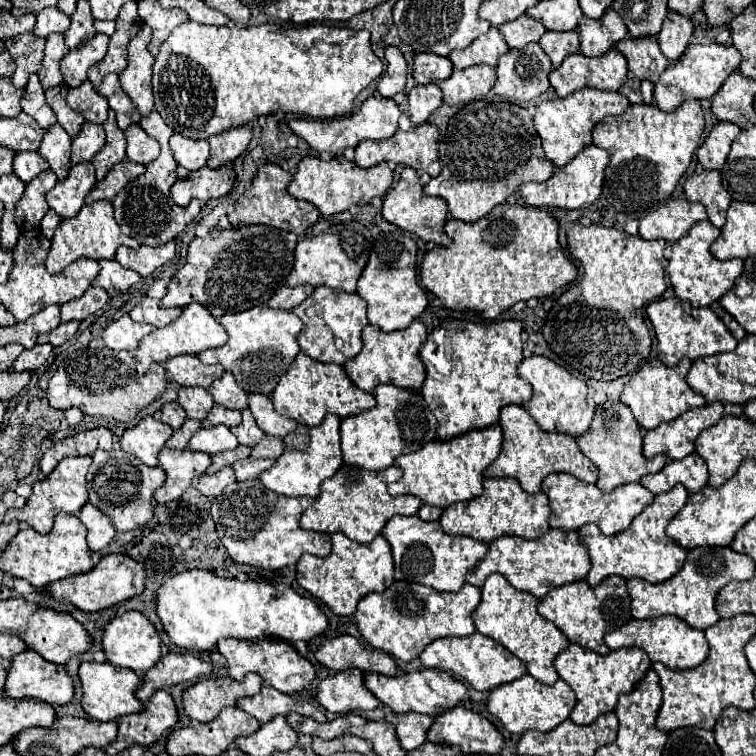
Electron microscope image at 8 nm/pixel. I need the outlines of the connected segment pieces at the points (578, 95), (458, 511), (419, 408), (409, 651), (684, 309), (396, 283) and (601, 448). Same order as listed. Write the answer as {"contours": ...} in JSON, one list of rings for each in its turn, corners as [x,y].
{"contours":[[[[585,86],[567,98],[555,98],[549,102],[541,102],[535,108],[533,124],[543,144],[543,154],[547,160],[553,162],[553,166],[565,166],[569,160],[573,160],[585,146],[591,144],[591,130],[595,124],[607,116],[619,116],[629,108],[629,100],[621,96],[619,92],[605,92],[591,86]]],[[[487,478],[483,482],[483,494],[469,500],[457,502],[443,510],[439,524],[449,536],[469,536],[479,542],[493,542],[499,536],[519,536],[525,540],[539,538],[549,530],[549,498],[539,494],[527,494],[517,480],[509,478]]],[[[377,386],[373,396],[377,400],[373,410],[341,420],[341,450],[345,464],[379,472],[393,466],[397,456],[415,452],[437,438],[437,420],[419,392],[409,392],[395,386]]],[[[395,582],[379,594],[367,594],[355,612],[361,636],[377,650],[391,654],[397,660],[409,662],[417,658],[427,644],[445,636],[469,636],[475,632],[471,612],[477,608],[481,590],[463,584],[459,592],[437,592],[423,584]]],[[[661,298],[647,306],[647,316],[657,336],[657,358],[669,368],[677,366],[681,358],[697,360],[703,356],[733,352],[737,346],[737,340],[711,308],[693,308],[689,302],[679,298]]],[[[375,208],[373,218],[367,222],[367,228],[373,236],[373,250],[359,278],[357,294],[363,300],[367,300],[369,324],[377,326],[381,332],[403,330],[413,320],[417,320],[429,304],[427,292],[417,284],[417,272],[415,272],[417,244],[409,232],[403,232],[401,228],[385,222],[379,208]]],[[[613,402],[613,408],[597,408],[589,432],[577,438],[577,446],[597,466],[599,478],[595,486],[605,492],[627,482],[639,482],[645,474],[659,472],[669,462],[665,456],[655,456],[653,460],[647,460],[643,456],[641,428],[623,402]]]]}

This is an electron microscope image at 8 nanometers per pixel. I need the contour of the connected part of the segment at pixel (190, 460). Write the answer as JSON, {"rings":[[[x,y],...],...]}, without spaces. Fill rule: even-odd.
{"rings":[[[163,448],[159,452],[159,466],[165,470],[165,484],[155,492],[155,500],[159,504],[173,502],[181,498],[181,494],[191,486],[191,480],[201,476],[211,464],[209,454],[193,452],[193,450],[169,450]]]}

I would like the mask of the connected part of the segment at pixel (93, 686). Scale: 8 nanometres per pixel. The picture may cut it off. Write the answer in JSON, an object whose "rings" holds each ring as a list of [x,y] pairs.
{"rings":[[[81,662],[79,680],[81,680],[81,690],[83,690],[81,706],[89,718],[107,722],[107,720],[115,720],[123,714],[135,714],[135,712],[143,710],[143,702],[139,702],[133,696],[133,692],[141,686],[141,676],[137,676],[135,672],[131,672],[127,668],[119,668],[109,662],[103,662],[103,664]]]}

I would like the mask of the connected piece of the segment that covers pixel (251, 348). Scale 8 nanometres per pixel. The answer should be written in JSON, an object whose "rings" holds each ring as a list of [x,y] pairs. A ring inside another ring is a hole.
{"rings":[[[261,304],[239,314],[225,314],[219,322],[229,334],[227,344],[221,348],[203,350],[197,354],[197,358],[203,364],[221,364],[225,372],[231,372],[235,376],[237,384],[247,394],[271,396],[279,378],[287,372],[291,362],[299,354],[297,334],[303,328],[301,320],[293,312],[271,310],[269,306]]]}

